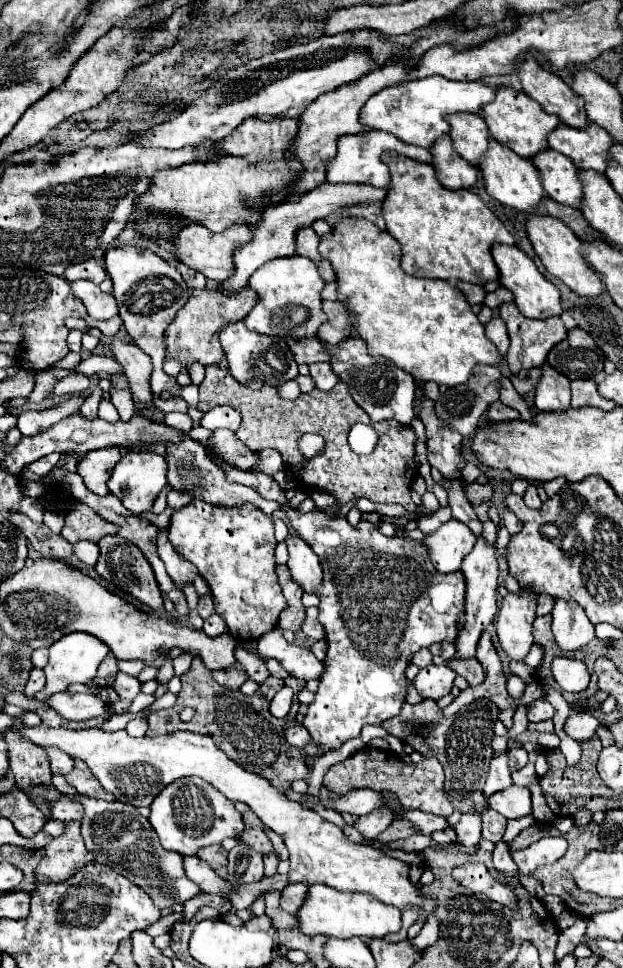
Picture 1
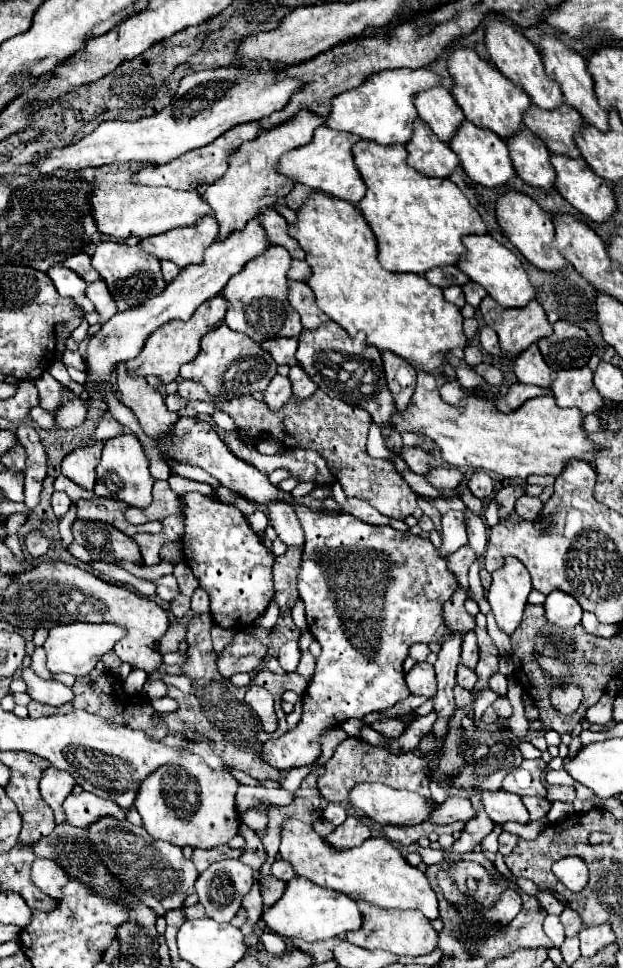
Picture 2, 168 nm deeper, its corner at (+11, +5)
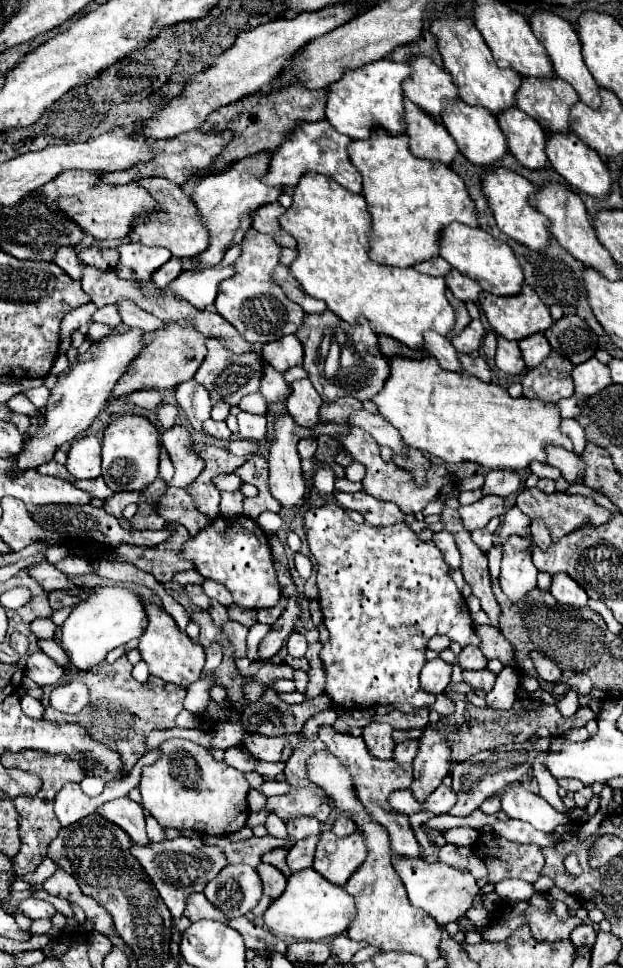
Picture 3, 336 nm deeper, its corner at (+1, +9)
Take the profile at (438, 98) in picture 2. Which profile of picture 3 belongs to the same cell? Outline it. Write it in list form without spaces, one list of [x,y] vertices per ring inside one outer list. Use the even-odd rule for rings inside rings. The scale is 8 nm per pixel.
[[[415,57],[411,63],[415,75],[413,79],[407,79],[403,83],[405,95],[417,103],[423,111],[427,111],[431,117],[439,119],[445,103],[443,101],[459,101],[459,89],[455,87],[451,75],[443,69],[439,69],[431,59],[427,57]]]

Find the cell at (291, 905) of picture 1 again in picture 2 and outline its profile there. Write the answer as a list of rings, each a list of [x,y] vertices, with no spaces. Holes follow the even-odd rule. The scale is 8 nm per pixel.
[[[259,875],[259,877],[257,877],[257,883],[259,883],[261,895],[263,895],[265,907],[271,907],[275,901],[279,901],[279,897],[281,897],[283,891],[285,891],[285,883],[279,881],[279,879],[275,879],[273,875],[267,875],[267,877]]]

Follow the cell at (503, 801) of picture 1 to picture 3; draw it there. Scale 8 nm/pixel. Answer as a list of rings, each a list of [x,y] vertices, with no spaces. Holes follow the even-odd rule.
[[[515,783],[501,795],[501,811],[509,817],[527,821],[543,833],[553,833],[557,825],[567,823],[569,815],[555,811],[541,795],[529,791],[525,785]]]

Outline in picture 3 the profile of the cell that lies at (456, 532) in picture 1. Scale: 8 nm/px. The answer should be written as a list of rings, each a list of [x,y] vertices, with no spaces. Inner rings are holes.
[[[481,497],[477,503],[459,507],[459,515],[461,515],[461,523],[467,531],[475,531],[481,529],[489,523],[489,519],[497,517],[497,515],[505,513],[505,499],[503,497]]]

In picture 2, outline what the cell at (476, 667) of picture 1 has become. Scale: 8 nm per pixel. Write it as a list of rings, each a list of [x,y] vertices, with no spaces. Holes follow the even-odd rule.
[[[459,665],[457,667],[457,685],[467,689],[467,691],[471,691],[475,687],[475,683],[477,683],[477,673],[467,669],[467,667],[463,667],[463,665]]]

